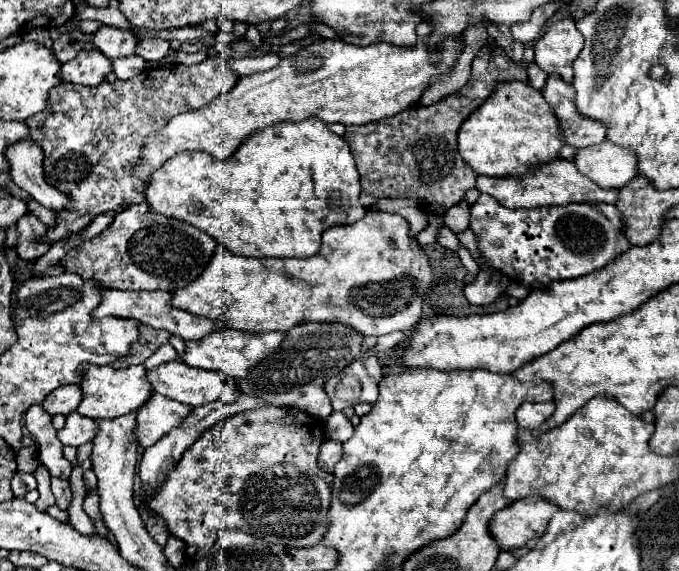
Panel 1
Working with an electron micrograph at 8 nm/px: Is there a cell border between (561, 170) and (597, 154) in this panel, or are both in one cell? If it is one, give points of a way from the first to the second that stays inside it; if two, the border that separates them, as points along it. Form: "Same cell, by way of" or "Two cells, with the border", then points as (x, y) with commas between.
Two cells, with the border (572, 160), (576, 164), (576, 169), (582, 175), (591, 179), (596, 185), (605, 190), (618, 190)

